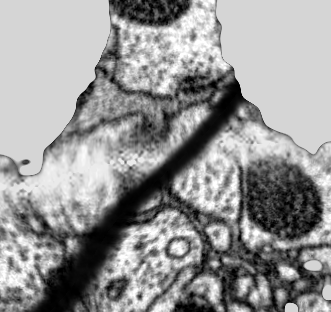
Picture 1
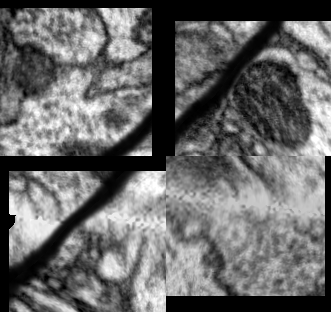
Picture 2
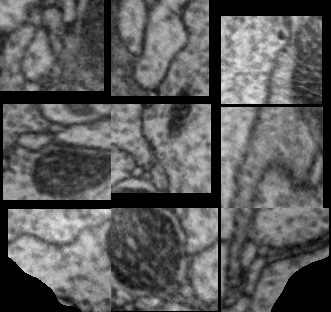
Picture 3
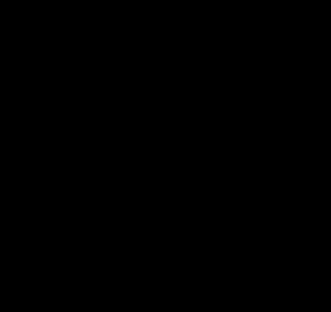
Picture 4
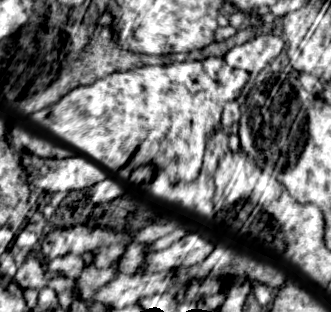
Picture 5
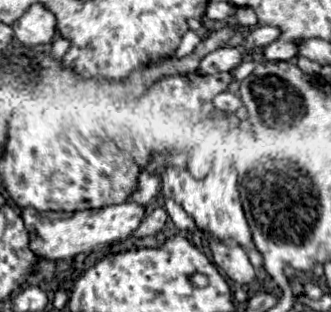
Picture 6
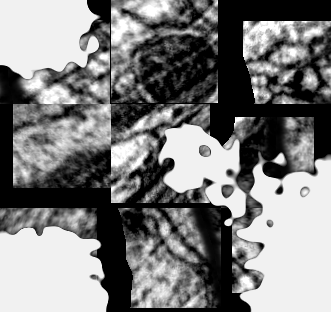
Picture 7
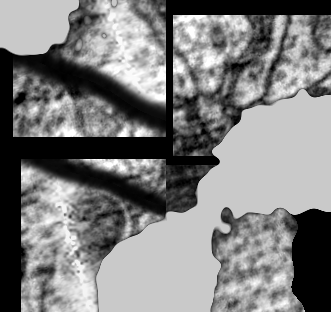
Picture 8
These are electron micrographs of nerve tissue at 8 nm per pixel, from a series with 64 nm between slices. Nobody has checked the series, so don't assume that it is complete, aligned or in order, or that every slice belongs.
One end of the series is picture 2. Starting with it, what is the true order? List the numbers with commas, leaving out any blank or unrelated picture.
2, 7, 3, 5, 8, 6, 1

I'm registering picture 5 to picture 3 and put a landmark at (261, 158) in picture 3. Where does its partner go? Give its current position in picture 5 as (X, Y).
(142, 55)

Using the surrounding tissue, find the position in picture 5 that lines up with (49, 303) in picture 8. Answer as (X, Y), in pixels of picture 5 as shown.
(305, 195)

